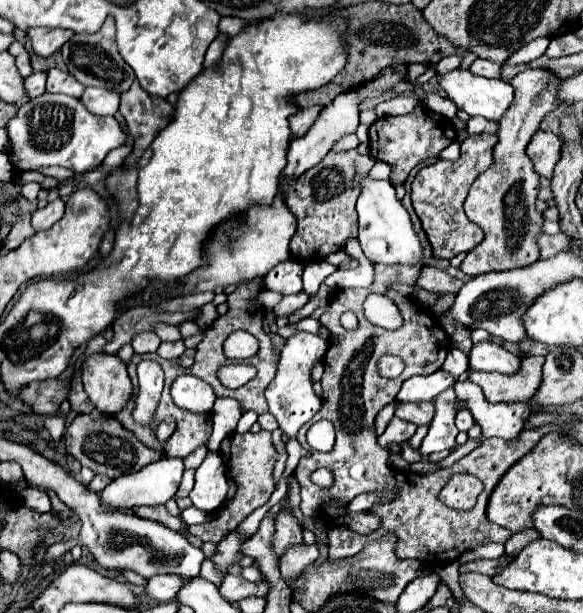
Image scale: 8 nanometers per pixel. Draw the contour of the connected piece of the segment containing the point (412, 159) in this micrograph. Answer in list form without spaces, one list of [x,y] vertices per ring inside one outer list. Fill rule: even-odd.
[[[418,102],[414,112],[404,114],[404,116],[388,116],[382,120],[376,120],[370,126],[370,154],[376,160],[388,162],[392,166],[392,184],[400,184],[406,180],[410,170],[428,160],[428,158],[438,158],[438,154],[450,146],[456,140],[456,128],[452,122],[424,106],[424,102]]]

